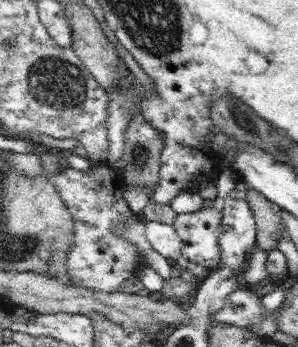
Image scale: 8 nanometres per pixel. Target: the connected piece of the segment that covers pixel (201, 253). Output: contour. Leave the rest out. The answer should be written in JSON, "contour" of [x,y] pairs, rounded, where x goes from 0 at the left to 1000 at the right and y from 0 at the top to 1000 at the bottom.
{"contour":[[[738,571],[688,576],[688,597],[674,608],[597,617],[591,637],[577,643],[614,700],[607,741],[587,755],[614,775],[638,775],[644,793],[658,793],[658,798],[695,801],[705,784],[735,767],[732,686],[745,671],[745,602],[748,579]]]}

